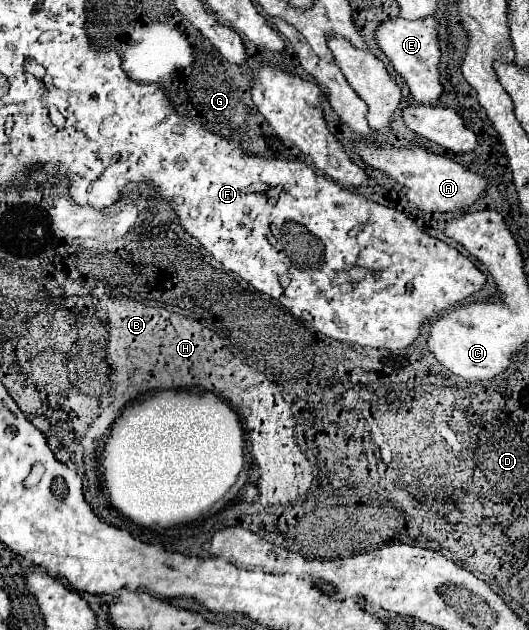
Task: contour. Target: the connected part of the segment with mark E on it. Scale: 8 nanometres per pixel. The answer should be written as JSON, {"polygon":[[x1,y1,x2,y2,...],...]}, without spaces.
{"polygon":[[399,16,395,20,379,24,373,36,377,40,377,48,391,60,395,72,405,80,411,98,419,104,435,104,443,92,443,86,439,82,439,70,437,70,441,50,437,44,435,18,421,18,411,22]]}

